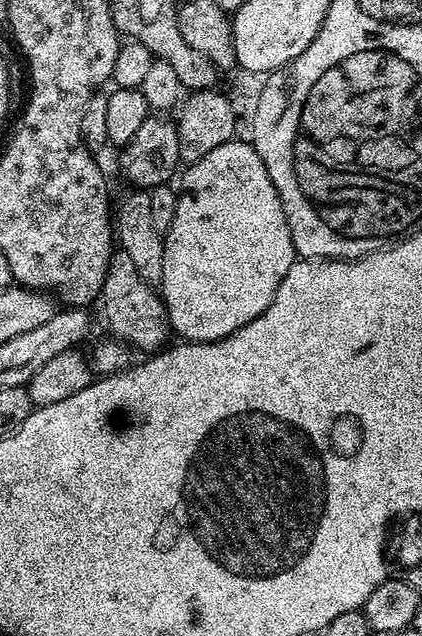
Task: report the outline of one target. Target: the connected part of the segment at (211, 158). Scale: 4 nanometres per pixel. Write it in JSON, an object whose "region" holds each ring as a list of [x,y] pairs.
{"region":[[[233,138],[228,143],[218,145],[211,153],[206,153],[198,161],[187,164],[183,168],[184,180],[178,183],[174,221],[170,229],[163,232],[164,256],[162,257],[162,277],[158,284],[158,294],[164,300],[164,308],[168,310],[168,321],[173,332],[180,334],[181,340],[190,343],[213,343],[219,339],[230,337],[242,325],[254,321],[274,301],[274,293],[278,293],[278,285],[282,285],[282,277],[290,273],[290,265],[295,263],[298,256],[294,249],[294,241],[290,237],[290,225],[286,221],[286,213],[282,209],[282,201],[278,197],[278,189],[274,189],[274,181],[270,181],[270,173],[266,173],[266,165],[262,165],[262,157],[258,157],[251,143],[243,143]]]}

